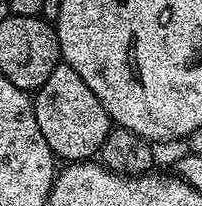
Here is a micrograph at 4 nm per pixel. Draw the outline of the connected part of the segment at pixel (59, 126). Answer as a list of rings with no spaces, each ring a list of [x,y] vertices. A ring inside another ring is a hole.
[[[59,62],[52,73],[48,73],[48,81],[33,92],[36,125],[40,125],[40,133],[44,133],[44,141],[54,150],[55,156],[62,161],[90,161],[101,152],[104,137],[108,137],[112,126],[104,105],[84,85],[80,73],[73,71],[68,64]]]

